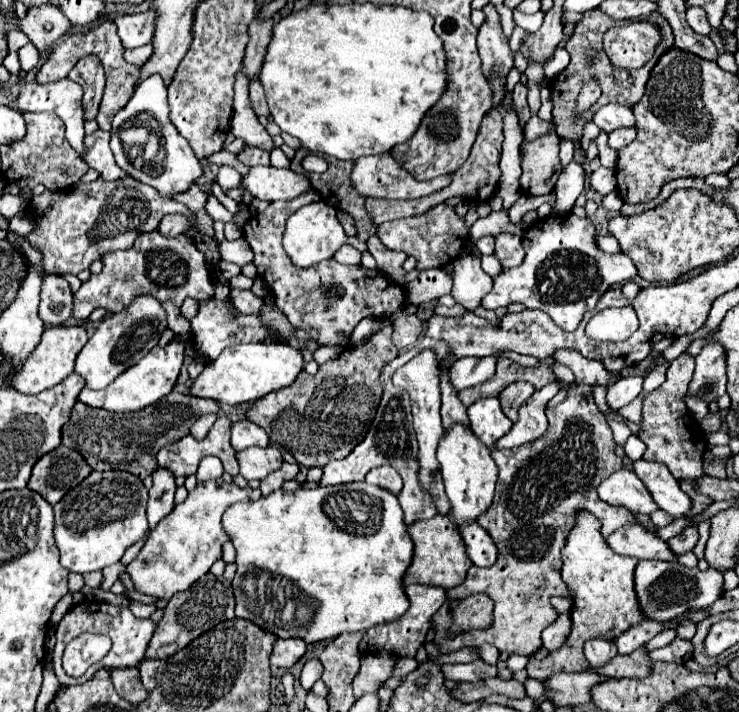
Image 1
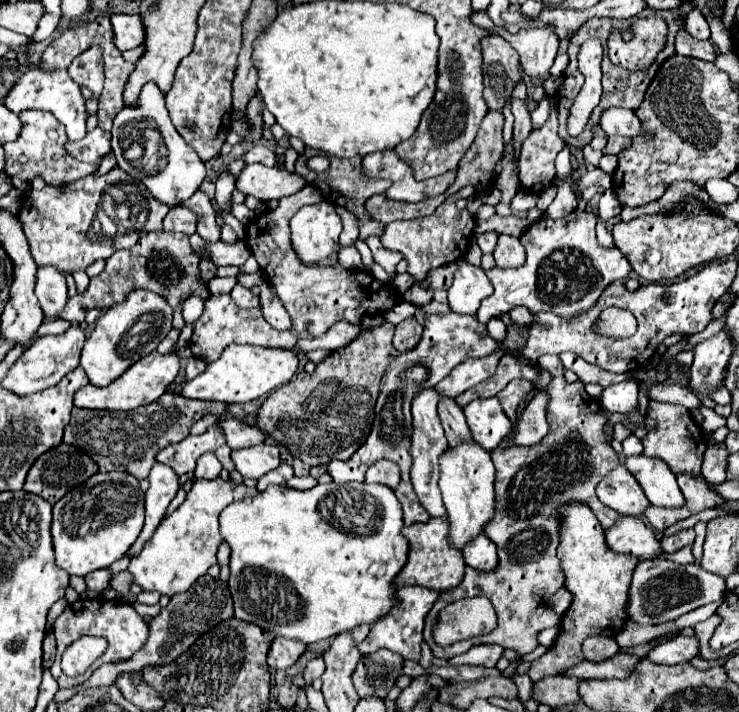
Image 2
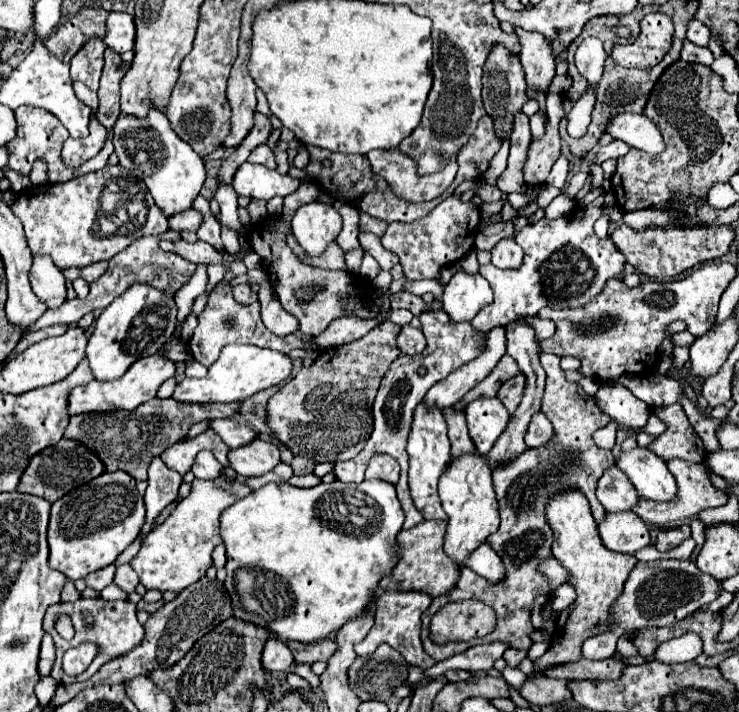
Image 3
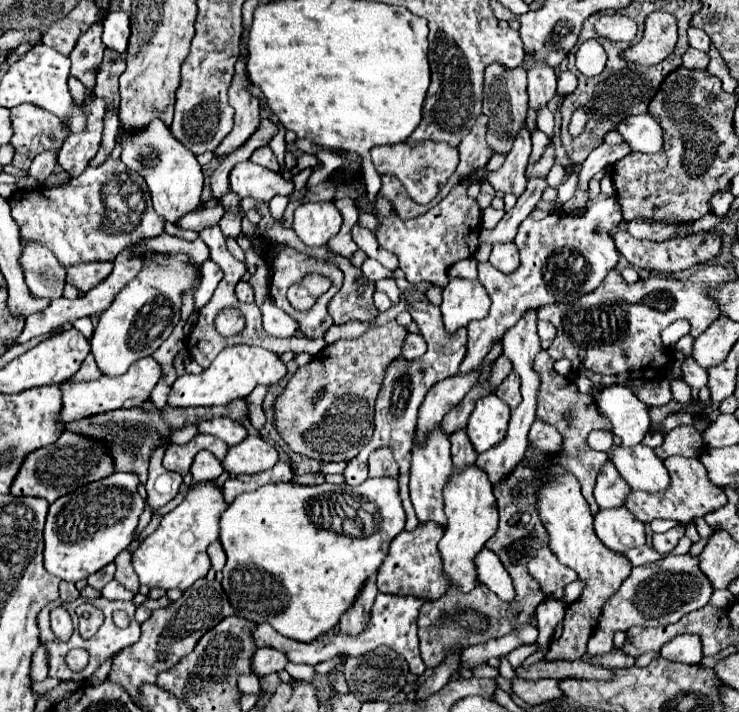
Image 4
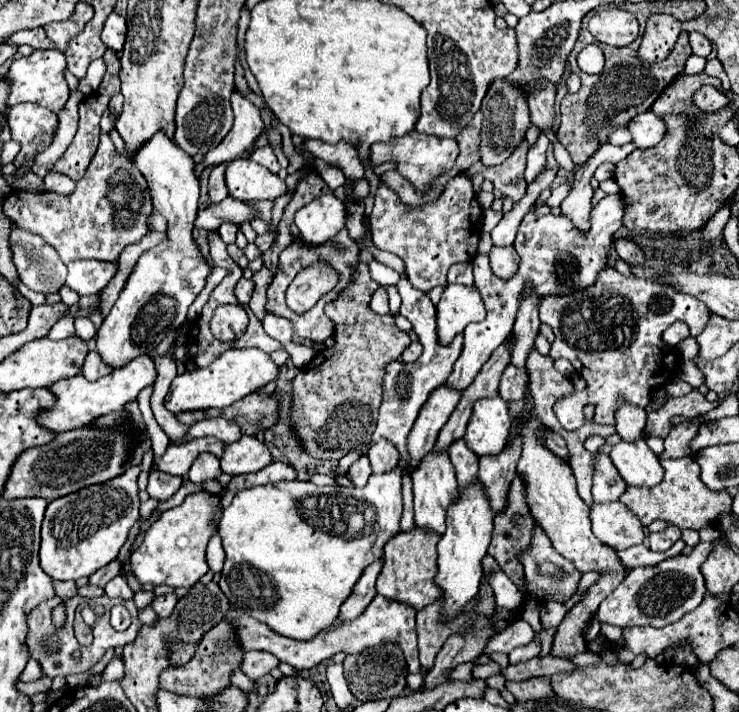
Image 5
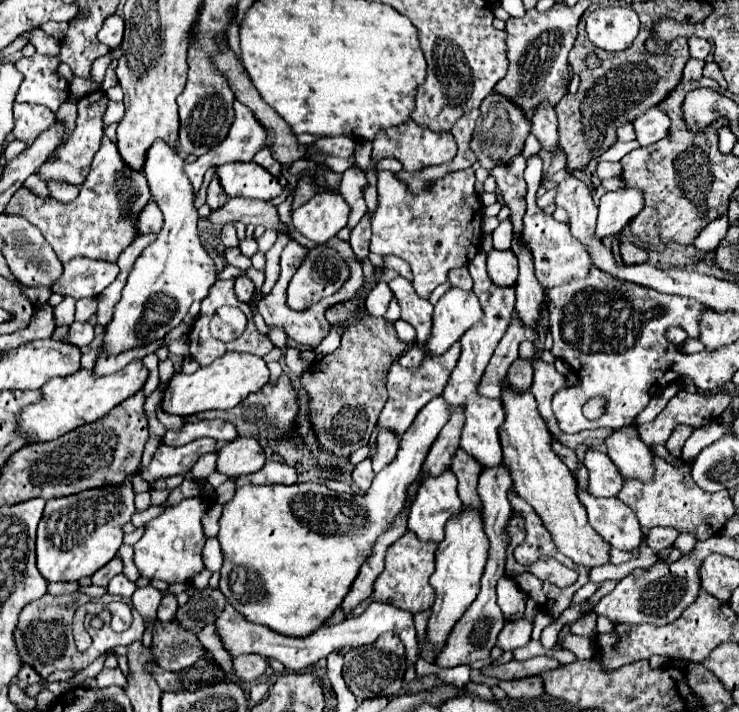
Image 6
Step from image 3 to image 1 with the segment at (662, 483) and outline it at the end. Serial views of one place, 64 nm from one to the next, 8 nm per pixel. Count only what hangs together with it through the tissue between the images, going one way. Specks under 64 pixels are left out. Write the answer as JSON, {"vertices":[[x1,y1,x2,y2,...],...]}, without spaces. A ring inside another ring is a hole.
{"vertices":[[644,458,634,462,634,472,652,492,654,502,674,518,686,518,692,508,690,496,678,488,678,480,664,468,664,464,648,462]]}

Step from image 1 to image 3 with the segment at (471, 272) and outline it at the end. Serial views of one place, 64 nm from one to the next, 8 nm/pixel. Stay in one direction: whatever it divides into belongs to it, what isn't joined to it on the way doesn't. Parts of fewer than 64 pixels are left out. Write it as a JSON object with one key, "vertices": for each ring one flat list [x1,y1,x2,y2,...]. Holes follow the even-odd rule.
{"vertices":[[458,270,444,288,444,312,454,322,474,318,488,302,492,302,492,288,480,274]]}

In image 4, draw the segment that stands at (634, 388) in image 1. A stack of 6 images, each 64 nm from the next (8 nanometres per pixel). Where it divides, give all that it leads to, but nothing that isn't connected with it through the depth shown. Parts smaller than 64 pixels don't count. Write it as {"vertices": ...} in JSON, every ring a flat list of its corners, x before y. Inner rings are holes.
{"vertices":[[620,384,604,388,596,404,612,422,614,434,620,436,625,447,640,443,650,428,648,406]]}

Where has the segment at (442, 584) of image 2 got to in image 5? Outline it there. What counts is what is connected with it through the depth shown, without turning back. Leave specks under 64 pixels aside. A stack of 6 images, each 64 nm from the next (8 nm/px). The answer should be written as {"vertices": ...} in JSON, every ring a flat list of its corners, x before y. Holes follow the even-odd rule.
{"vertices":[[414,528,410,532,396,534,386,546,384,546,384,566,376,580,378,594,398,600,404,604,412,604,414,608,424,608,440,598,440,588,436,588,434,574,436,574,436,544,440,536,434,532,424,532,424,528]]}

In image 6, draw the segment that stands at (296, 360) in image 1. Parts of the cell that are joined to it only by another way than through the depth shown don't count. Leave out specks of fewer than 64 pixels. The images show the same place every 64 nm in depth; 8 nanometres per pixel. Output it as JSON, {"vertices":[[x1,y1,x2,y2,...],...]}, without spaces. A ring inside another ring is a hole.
{"vertices":[[226,352,210,366,196,370,194,374,176,374,162,400,162,408,176,416,198,414,206,410,228,410,234,408,240,400,248,394,260,390,270,380,270,370,264,358,256,354,240,354,240,352]]}

